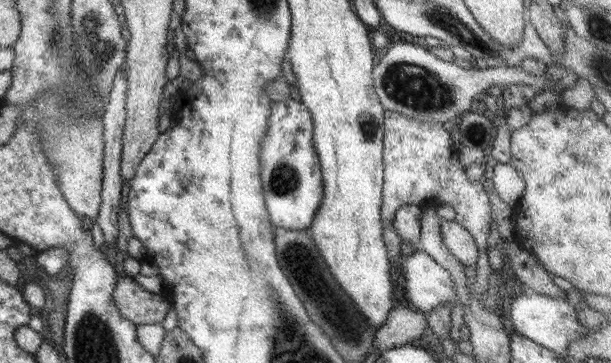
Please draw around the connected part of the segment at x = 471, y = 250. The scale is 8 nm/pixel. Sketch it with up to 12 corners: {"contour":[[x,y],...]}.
{"contour":[[442,220],[441,238],[464,267],[475,266],[480,250],[456,220]]}

